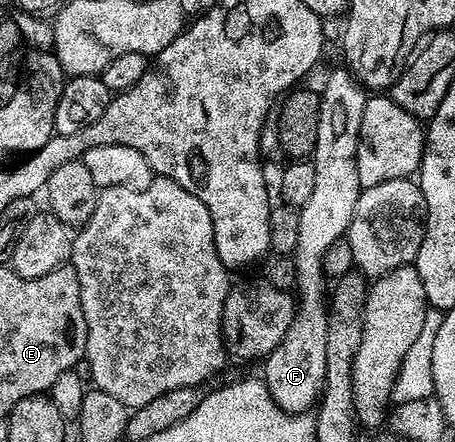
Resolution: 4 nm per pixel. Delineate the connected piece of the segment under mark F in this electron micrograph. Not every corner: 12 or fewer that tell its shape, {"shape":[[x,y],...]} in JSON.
{"shape":[[320,88],[316,184],[298,209],[296,308],[262,369],[285,413],[322,396],[324,251],[346,235],[367,90]]}

